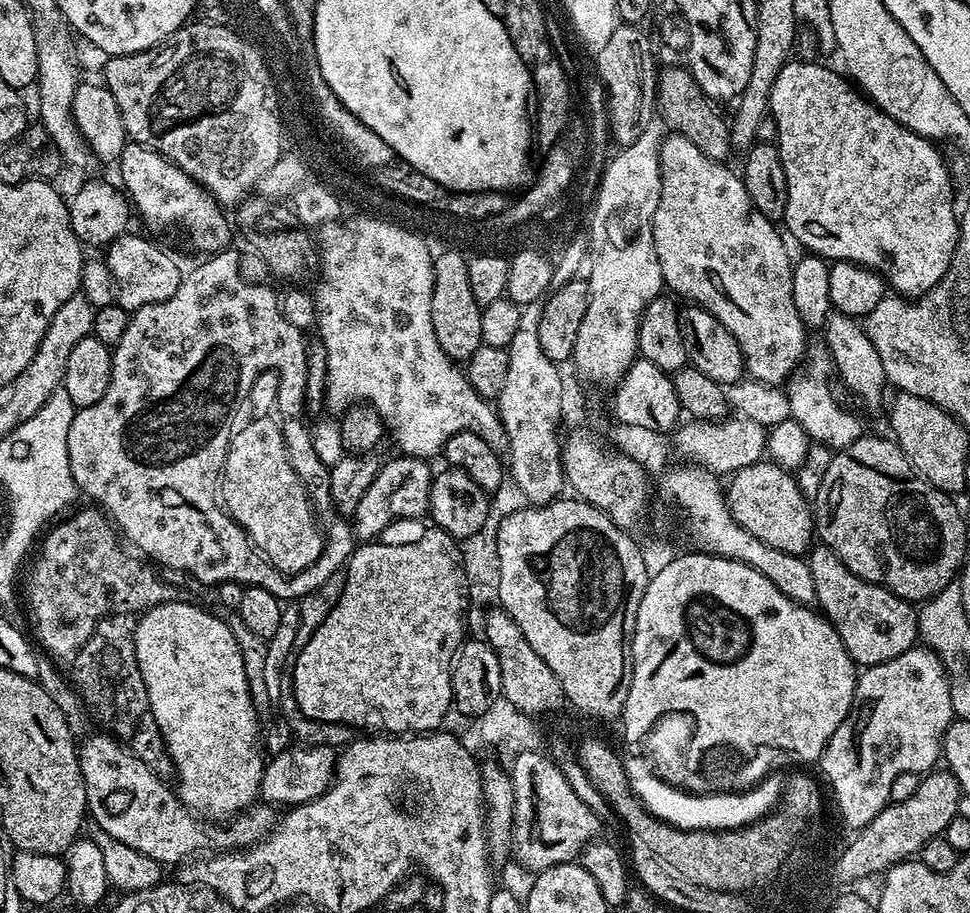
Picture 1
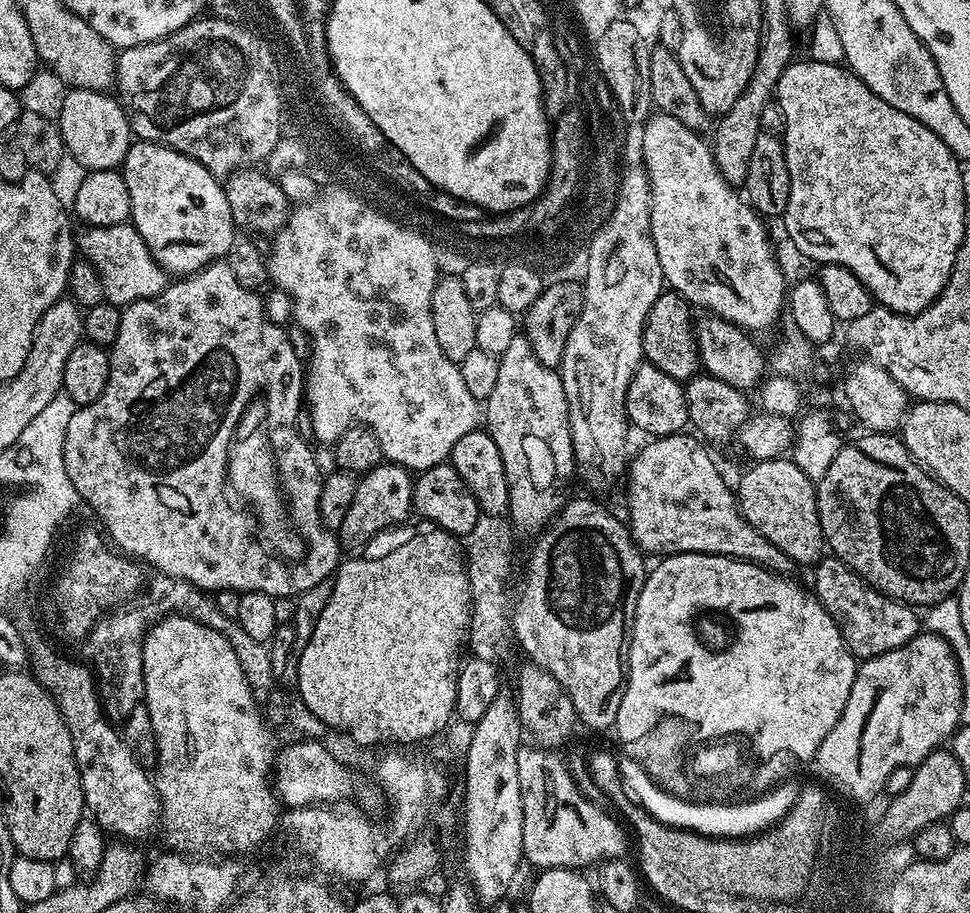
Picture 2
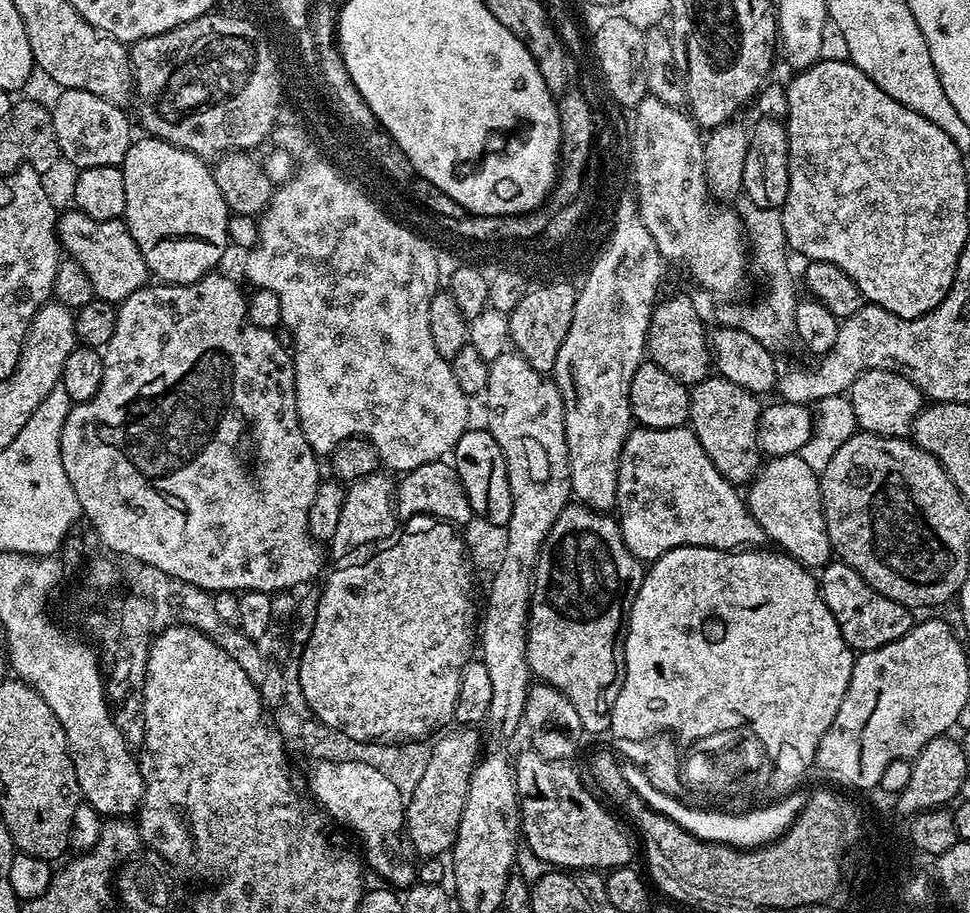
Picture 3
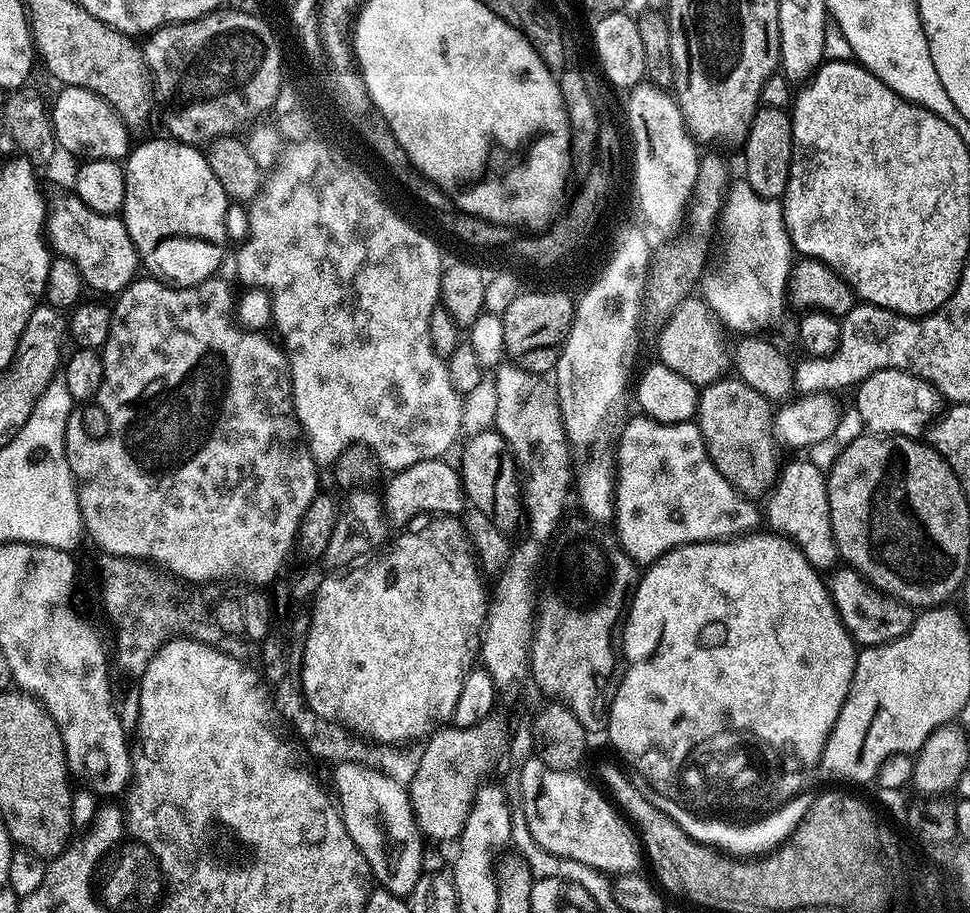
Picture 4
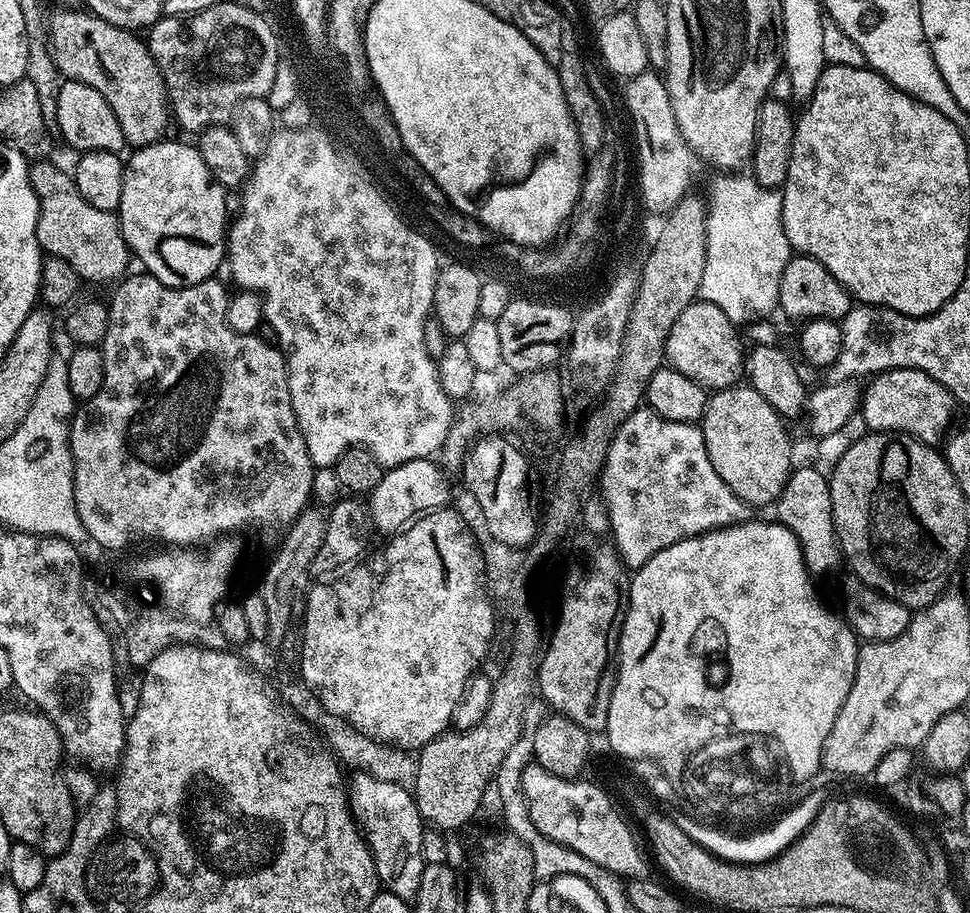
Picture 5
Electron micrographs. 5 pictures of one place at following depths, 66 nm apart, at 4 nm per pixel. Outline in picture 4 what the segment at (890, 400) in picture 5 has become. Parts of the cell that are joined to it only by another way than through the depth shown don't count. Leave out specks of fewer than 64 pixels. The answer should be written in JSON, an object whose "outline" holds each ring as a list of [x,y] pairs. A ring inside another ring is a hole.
{"outline":[[[897,368],[870,373],[865,380],[860,381],[855,392],[854,409],[861,415],[865,429],[872,434],[920,438],[929,431],[930,425],[942,412],[942,397],[934,384]]]}

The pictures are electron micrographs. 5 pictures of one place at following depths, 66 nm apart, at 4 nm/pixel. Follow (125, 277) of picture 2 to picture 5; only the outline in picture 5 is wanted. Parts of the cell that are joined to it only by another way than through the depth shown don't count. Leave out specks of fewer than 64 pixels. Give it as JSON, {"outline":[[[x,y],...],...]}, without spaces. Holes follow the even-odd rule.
{"outline":[[[33,163],[28,169],[28,177],[40,203],[36,237],[41,249],[48,256],[70,262],[81,281],[119,281],[129,271],[130,249],[120,229],[117,213],[103,212],[98,210],[98,206],[90,206],[90,202],[86,202],[76,189],[75,179],[52,163]]]}

